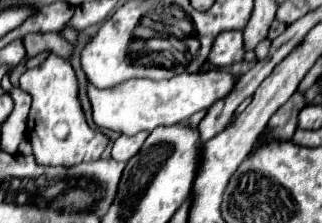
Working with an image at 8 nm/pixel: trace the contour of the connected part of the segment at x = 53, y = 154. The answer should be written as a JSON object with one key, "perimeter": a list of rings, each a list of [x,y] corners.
{"perimeter":[[[49,54],[37,68],[29,68],[21,76],[21,90],[31,94],[33,104],[27,122],[27,140],[33,146],[33,156],[37,164],[43,166],[75,166],[81,162],[99,160],[109,138],[89,128],[85,122],[79,98],[77,98],[77,78],[67,60],[57,54]]]}

